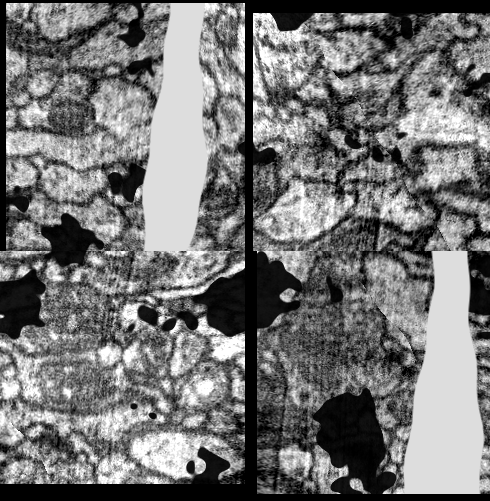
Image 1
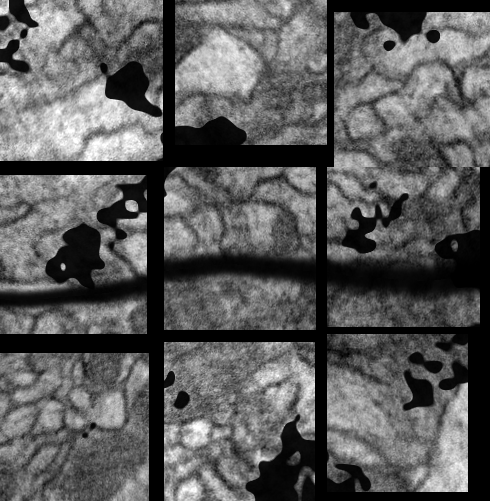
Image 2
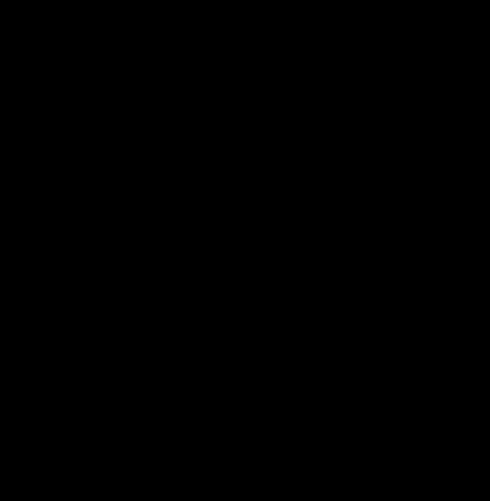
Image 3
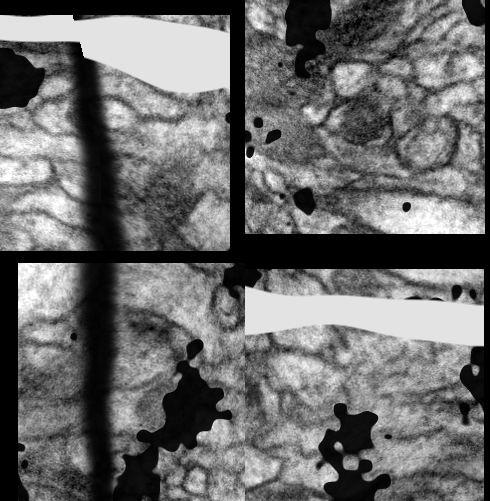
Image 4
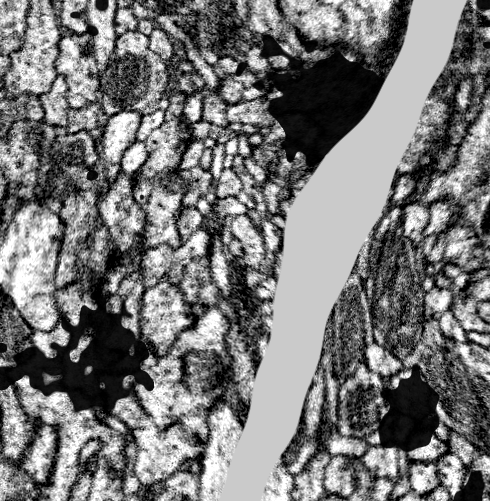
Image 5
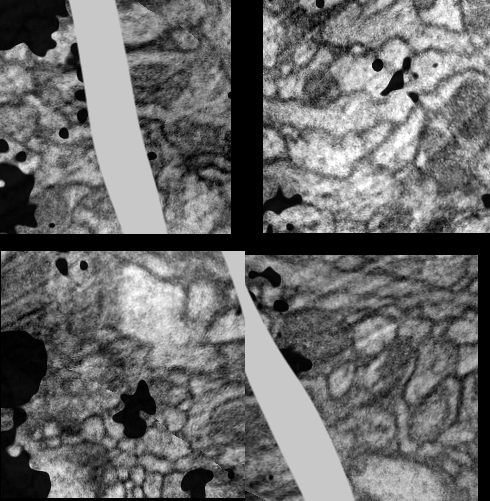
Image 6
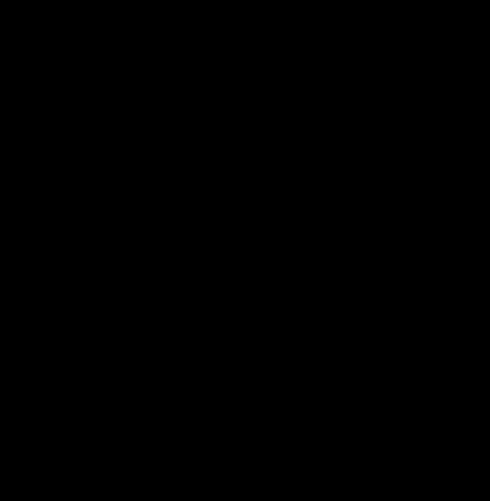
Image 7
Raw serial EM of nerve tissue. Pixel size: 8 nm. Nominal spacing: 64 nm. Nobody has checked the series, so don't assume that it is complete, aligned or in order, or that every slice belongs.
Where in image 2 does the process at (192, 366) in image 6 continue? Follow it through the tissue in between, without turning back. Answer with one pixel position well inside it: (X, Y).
(332, 395)

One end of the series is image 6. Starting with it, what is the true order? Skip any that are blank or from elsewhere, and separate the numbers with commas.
6, 1, 4, 2, 5

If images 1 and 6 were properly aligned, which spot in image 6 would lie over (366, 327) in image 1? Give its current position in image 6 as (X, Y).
(75, 317)

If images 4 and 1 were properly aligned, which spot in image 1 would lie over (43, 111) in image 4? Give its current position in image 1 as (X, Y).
(30, 113)

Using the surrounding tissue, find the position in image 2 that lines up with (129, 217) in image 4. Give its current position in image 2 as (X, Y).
(300, 68)

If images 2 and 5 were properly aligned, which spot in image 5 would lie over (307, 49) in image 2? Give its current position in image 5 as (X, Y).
(31, 156)

